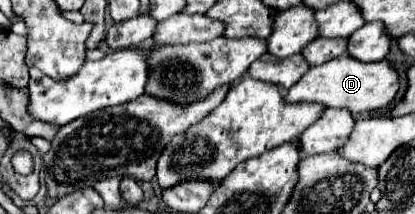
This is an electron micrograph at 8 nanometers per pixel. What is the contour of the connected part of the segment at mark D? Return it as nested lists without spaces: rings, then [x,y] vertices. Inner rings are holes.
[[[351,55],[335,57],[323,65],[311,67],[285,95],[287,103],[299,103],[299,101],[317,101],[325,107],[339,107],[349,109],[351,113],[361,111],[373,111],[387,107],[397,91],[399,91],[399,75],[389,59],[377,61],[377,63],[361,63],[359,59],[353,59]]]

